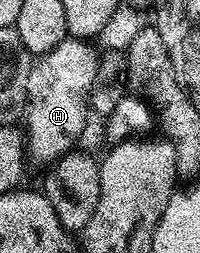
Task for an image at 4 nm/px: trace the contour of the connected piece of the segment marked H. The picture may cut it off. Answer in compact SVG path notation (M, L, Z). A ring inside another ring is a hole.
M68 38L62 44L49 51L46 55L36 59L29 74L27 90L27 107L25 109L25 123L28 137L28 149L35 157L45 156L48 160L59 159L64 153L72 151L75 140L80 136L87 116L90 113L91 92L93 82L96 81L100 55L90 41Z

